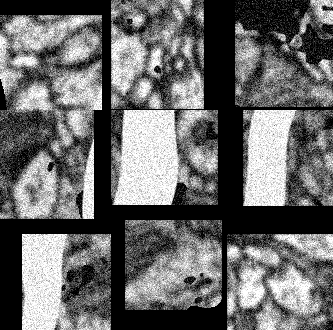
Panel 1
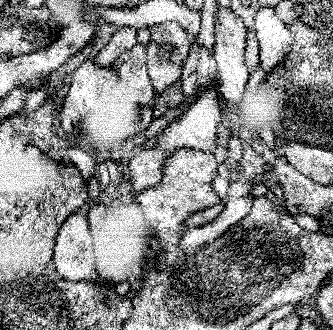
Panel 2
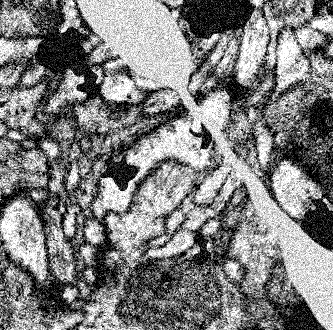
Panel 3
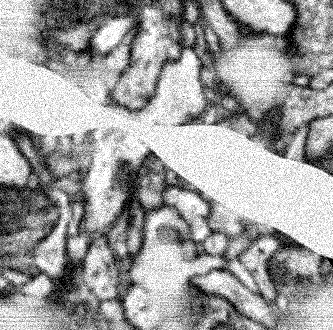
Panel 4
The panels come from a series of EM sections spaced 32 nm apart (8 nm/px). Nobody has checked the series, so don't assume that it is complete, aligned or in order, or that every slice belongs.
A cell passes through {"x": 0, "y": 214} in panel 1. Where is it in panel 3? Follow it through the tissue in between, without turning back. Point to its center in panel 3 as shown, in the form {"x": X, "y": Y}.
{"x": 260, "y": 250}

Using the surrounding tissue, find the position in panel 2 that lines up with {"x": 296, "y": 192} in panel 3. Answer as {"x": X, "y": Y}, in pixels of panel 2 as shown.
{"x": 321, "y": 165}

